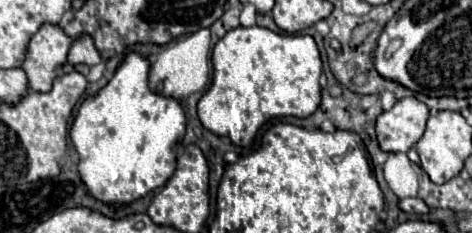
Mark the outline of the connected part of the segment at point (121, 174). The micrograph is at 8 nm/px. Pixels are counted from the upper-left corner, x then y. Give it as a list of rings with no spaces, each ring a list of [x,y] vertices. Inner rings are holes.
[[[128,51],[116,67],[114,77],[96,95],[86,97],[74,117],[70,137],[74,149],[80,153],[78,173],[90,193],[104,203],[130,203],[140,199],[162,187],[176,169],[176,145],[186,133],[186,115],[174,97],[164,97],[148,87],[148,73],[150,61],[138,51]]]

